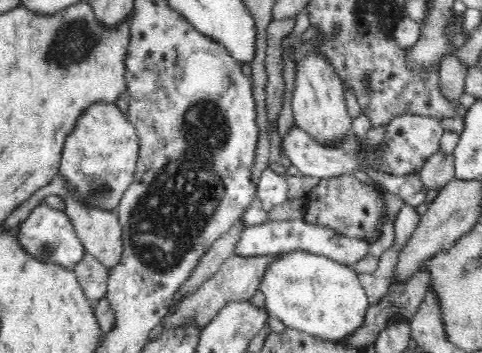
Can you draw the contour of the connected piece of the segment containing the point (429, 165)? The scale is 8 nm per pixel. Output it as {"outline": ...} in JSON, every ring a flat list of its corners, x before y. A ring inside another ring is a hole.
{"outline":[[434,153,417,173,427,190,444,187,455,178,455,160,451,154]]}

